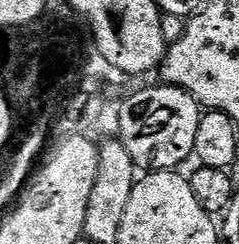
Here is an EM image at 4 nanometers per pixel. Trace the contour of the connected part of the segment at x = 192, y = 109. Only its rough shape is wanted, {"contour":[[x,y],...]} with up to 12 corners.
{"contour":[[186,89],[137,96],[138,166],[181,167],[203,116]]}

